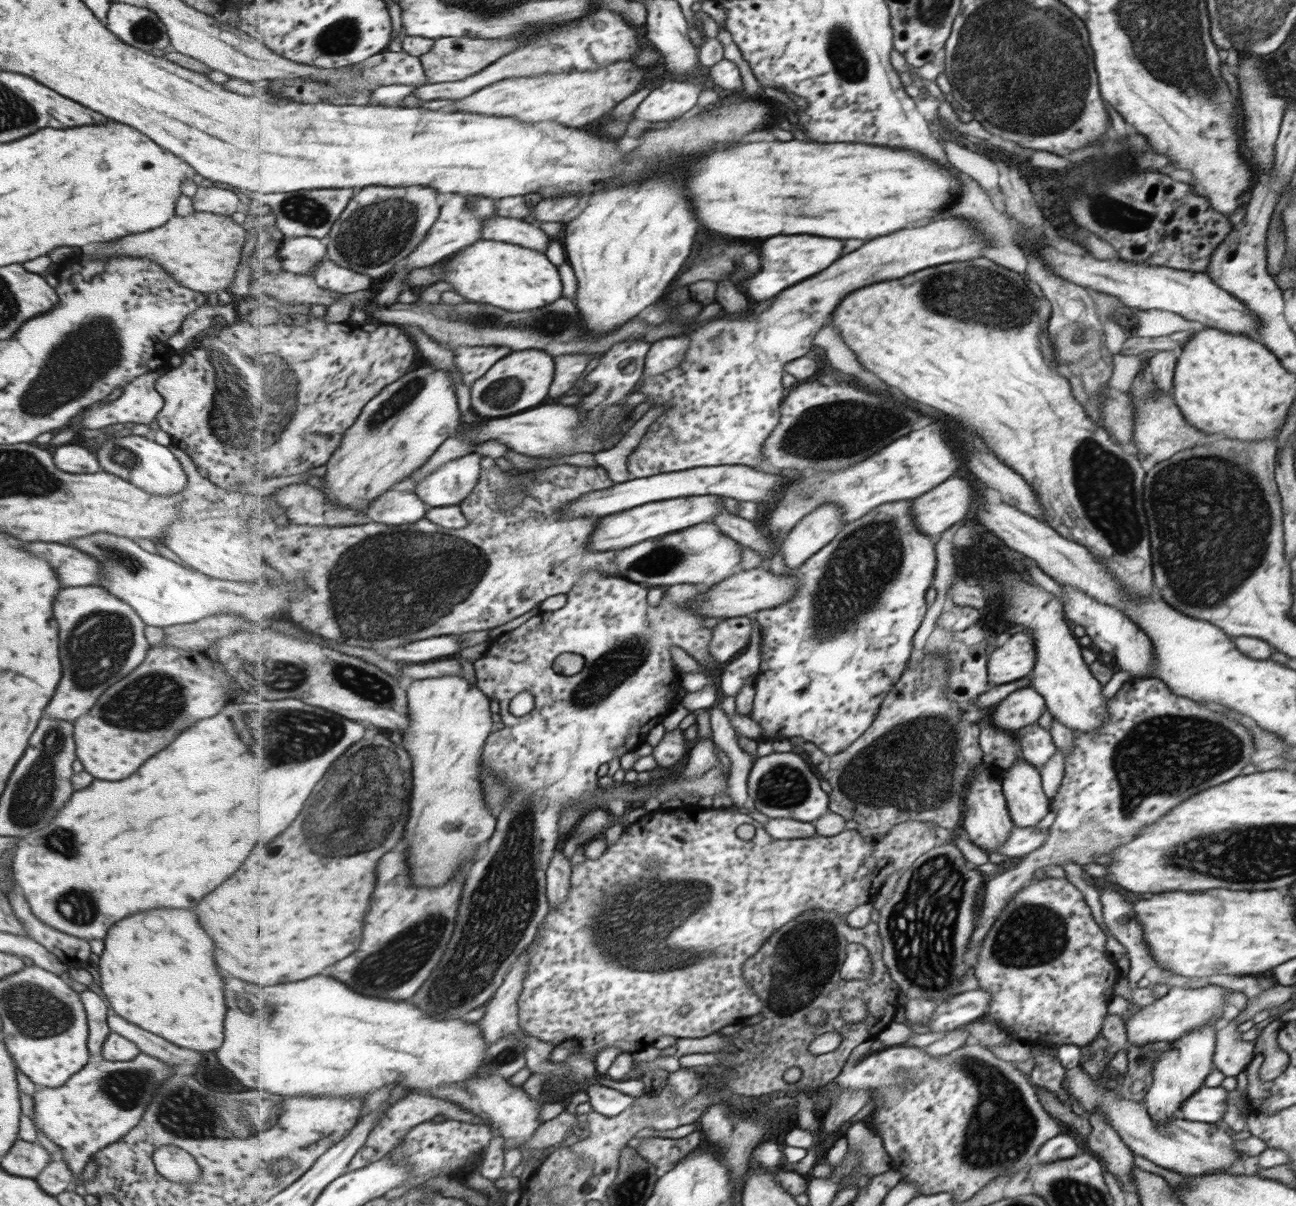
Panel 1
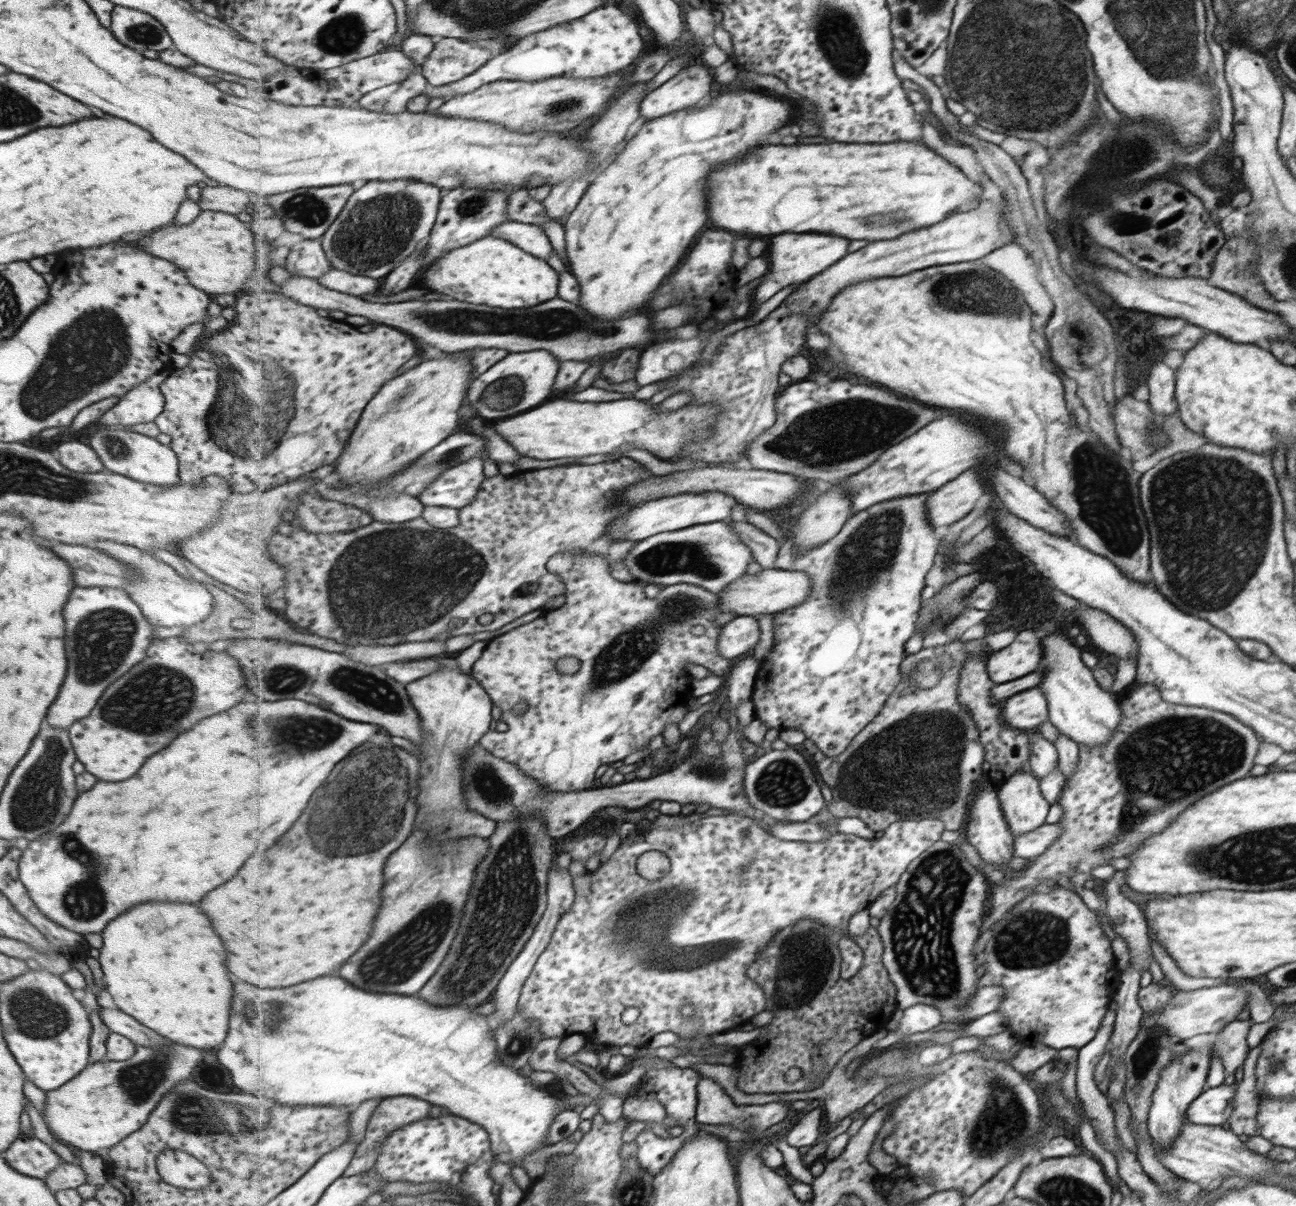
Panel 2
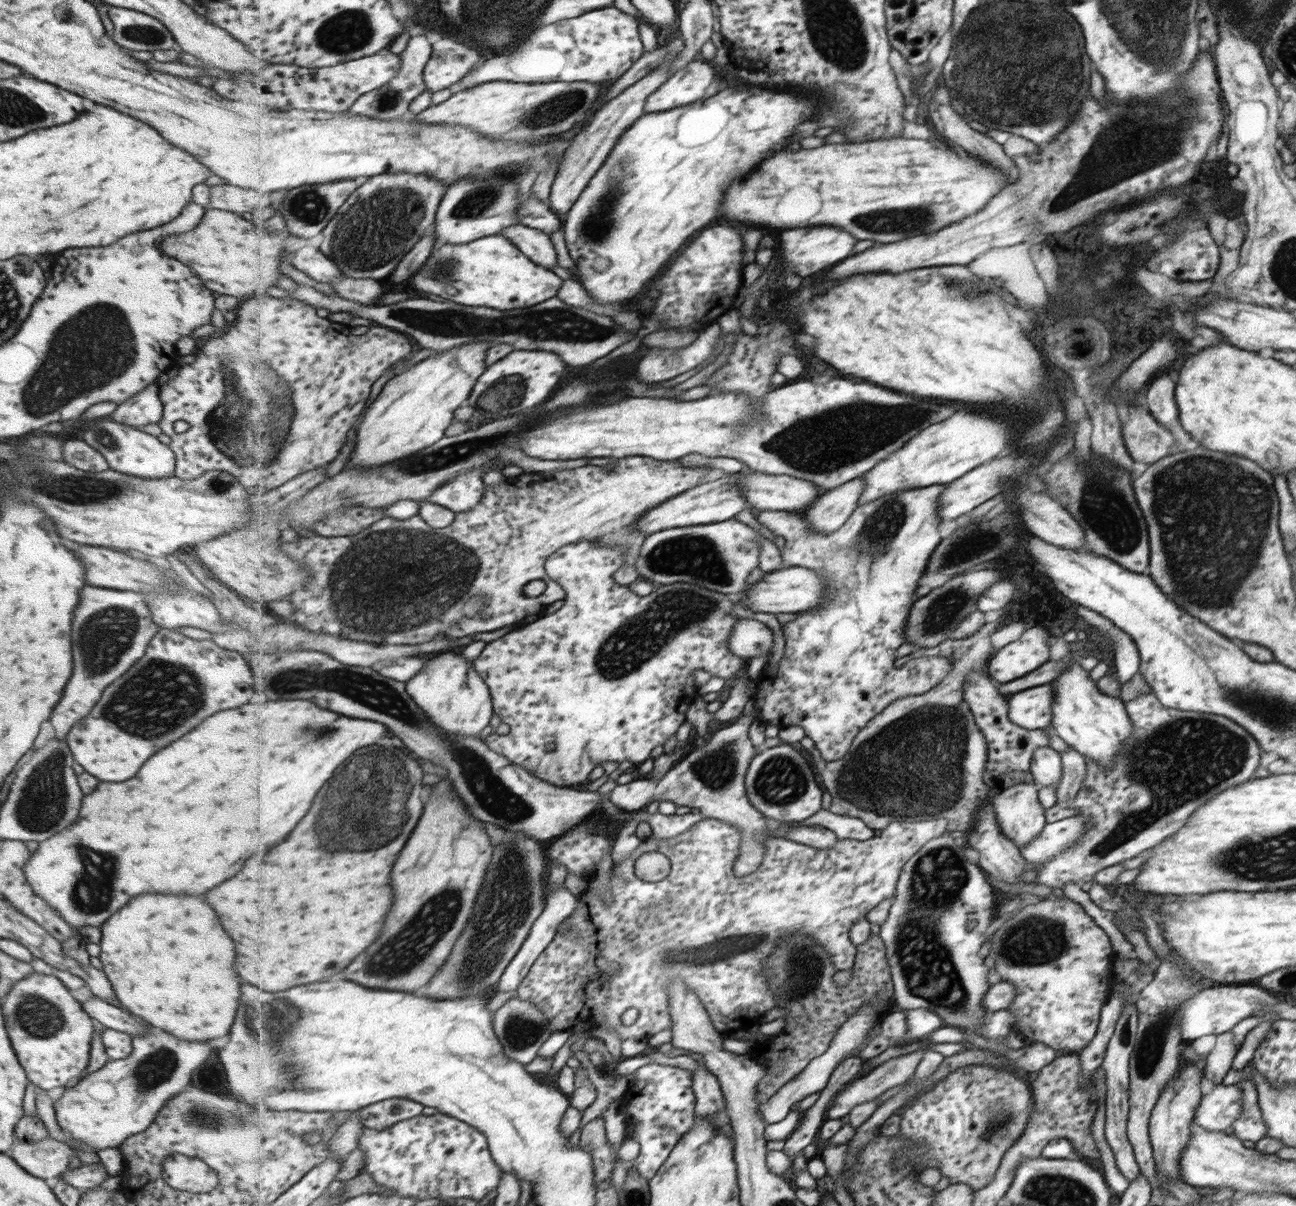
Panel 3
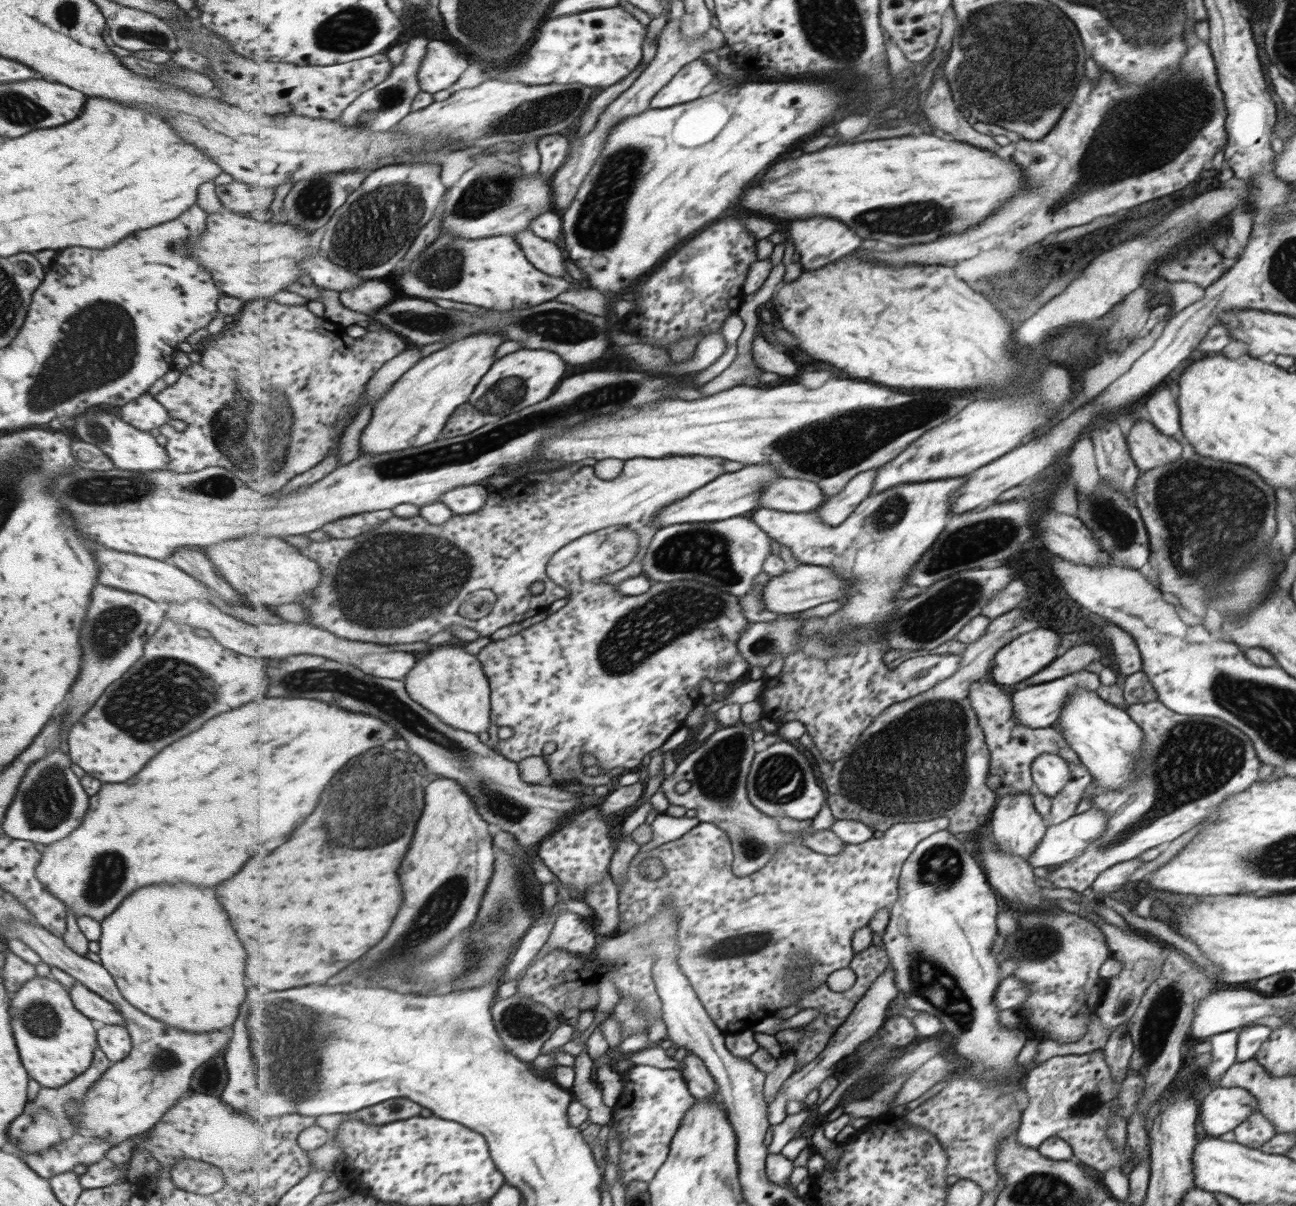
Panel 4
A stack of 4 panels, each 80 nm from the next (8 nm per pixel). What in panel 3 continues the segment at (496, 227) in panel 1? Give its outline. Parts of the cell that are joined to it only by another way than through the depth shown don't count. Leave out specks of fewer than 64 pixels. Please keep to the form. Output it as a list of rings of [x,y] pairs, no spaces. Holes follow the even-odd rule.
[[[523,223],[510,226],[509,230],[506,228],[505,232],[501,232],[501,234],[505,234],[509,240],[514,241],[514,244],[519,244],[519,248],[523,252],[527,252],[527,256],[535,264],[554,271],[559,260],[557,260],[557,250],[555,250],[549,234],[536,228],[527,228]]]

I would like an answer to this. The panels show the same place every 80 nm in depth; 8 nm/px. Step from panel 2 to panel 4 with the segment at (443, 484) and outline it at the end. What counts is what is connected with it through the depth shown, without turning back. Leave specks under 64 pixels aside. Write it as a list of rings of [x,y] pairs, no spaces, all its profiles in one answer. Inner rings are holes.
[[[470,484],[446,492],[440,501],[447,504],[455,515],[470,515],[486,506],[488,495],[485,484]]]

